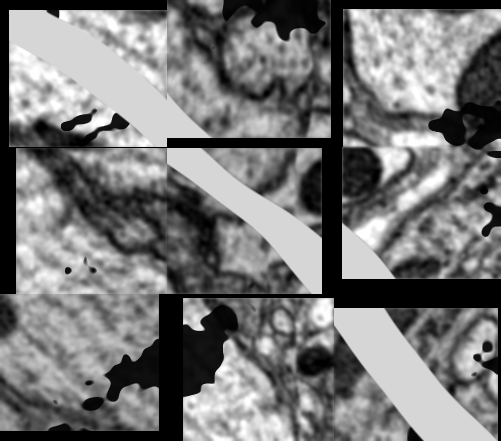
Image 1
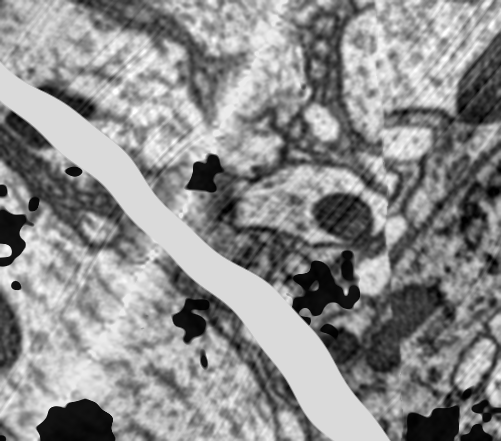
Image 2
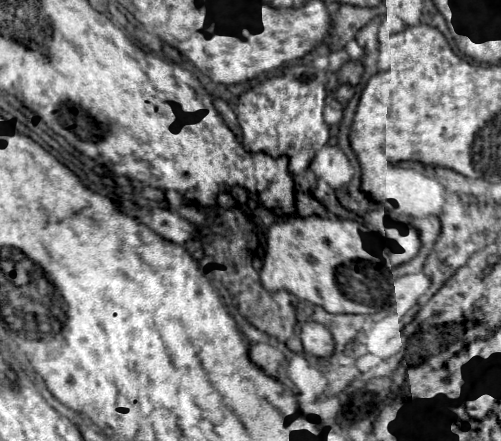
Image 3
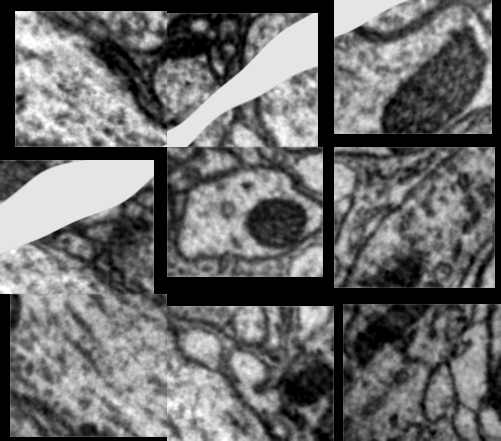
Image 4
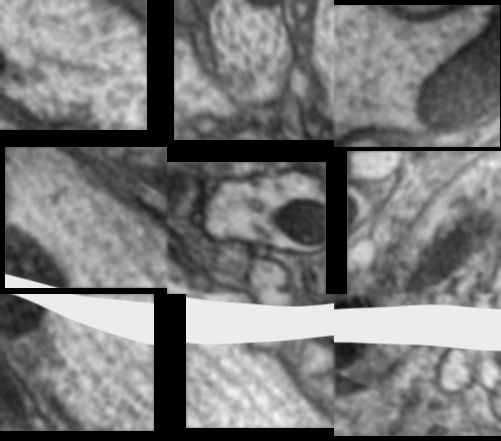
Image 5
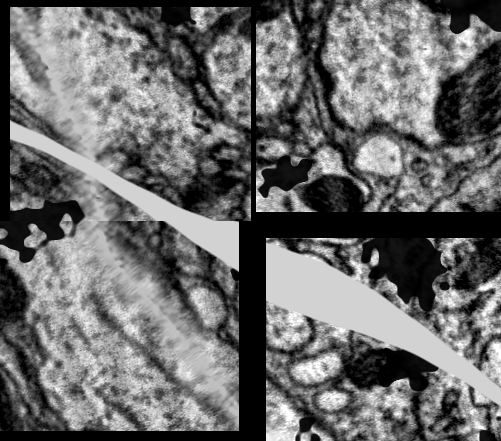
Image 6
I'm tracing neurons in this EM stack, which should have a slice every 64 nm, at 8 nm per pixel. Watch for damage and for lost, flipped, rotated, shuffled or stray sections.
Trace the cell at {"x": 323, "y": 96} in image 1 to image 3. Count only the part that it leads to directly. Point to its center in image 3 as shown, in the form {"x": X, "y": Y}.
{"x": 306, "y": 204}

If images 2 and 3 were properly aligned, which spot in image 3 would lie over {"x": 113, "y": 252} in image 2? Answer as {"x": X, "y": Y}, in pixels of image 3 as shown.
{"x": 179, "y": 244}

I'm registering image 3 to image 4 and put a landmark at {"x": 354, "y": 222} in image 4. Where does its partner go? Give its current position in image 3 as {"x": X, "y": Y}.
{"x": 439, "y": 251}

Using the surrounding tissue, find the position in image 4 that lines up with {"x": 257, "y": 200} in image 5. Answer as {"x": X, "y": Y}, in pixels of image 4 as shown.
{"x": 226, "y": 205}

